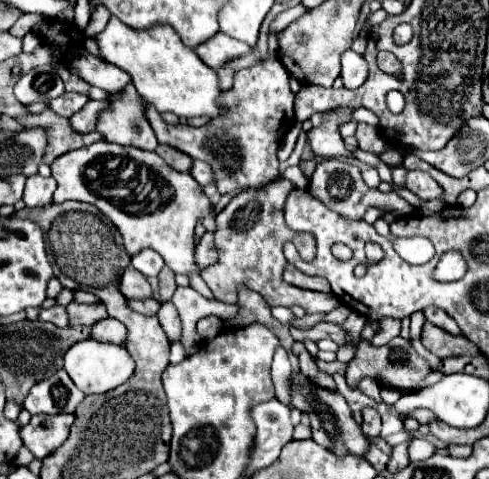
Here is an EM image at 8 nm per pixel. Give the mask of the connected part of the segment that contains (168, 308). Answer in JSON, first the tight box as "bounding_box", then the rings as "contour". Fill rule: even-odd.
{"bounding_box":[157,303,183,343],"contour":[[[163,303],[159,313],[157,313],[157,319],[167,335],[167,339],[173,343],[173,341],[179,341],[181,339],[181,333],[183,333],[183,325],[181,325],[181,319],[179,319],[179,313],[175,309],[173,303]]]}

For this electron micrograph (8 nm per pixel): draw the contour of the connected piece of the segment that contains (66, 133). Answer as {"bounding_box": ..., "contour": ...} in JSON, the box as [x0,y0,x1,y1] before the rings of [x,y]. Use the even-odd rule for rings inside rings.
{"bounding_box":[19,109,103,165],"contour":[[[51,109],[43,111],[39,115],[33,115],[33,117],[21,117],[19,123],[25,127],[45,127],[47,129],[49,143],[47,143],[47,151],[45,151],[45,159],[43,159],[47,165],[55,157],[59,157],[71,149],[79,149],[79,147],[85,147],[85,145],[91,145],[91,143],[103,139],[103,135],[99,135],[99,131],[93,131],[87,135],[79,135],[79,133],[71,131],[69,119],[53,113]]]}

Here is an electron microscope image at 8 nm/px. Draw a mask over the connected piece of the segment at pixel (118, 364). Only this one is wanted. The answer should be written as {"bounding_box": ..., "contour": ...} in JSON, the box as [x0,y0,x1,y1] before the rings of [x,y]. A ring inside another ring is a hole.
{"bounding_box":[65,339,135,395],"contour":[[[85,339],[85,341],[75,343],[65,355],[65,371],[85,395],[107,393],[109,389],[123,385],[133,375],[133,369],[135,369],[135,361],[131,359],[125,347],[111,345],[111,343],[99,343],[95,339]]]}

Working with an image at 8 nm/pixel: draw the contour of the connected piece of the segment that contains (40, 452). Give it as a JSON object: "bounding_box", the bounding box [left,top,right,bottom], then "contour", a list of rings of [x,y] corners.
{"bounding_box":[21,413,73,459],"contour":[[[73,413],[33,415],[29,425],[21,427],[21,439],[37,459],[45,459],[67,439],[73,421]]]}

